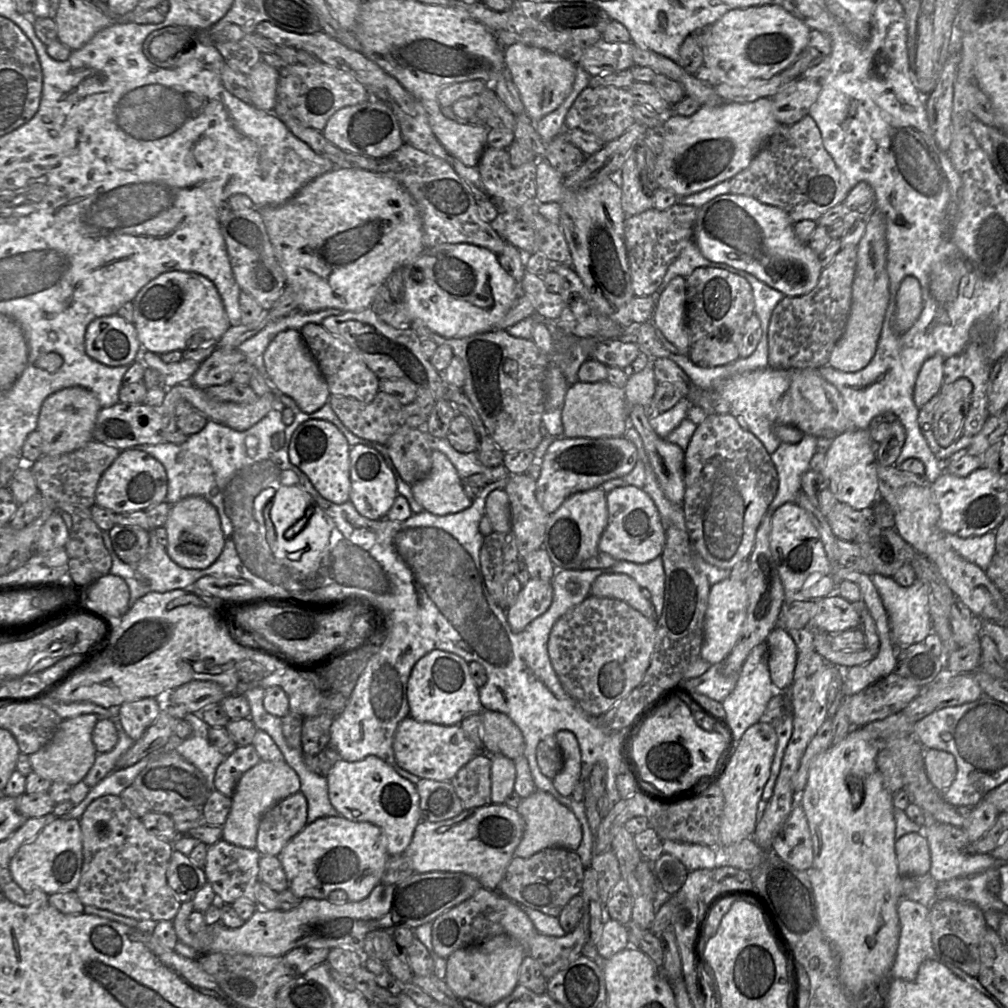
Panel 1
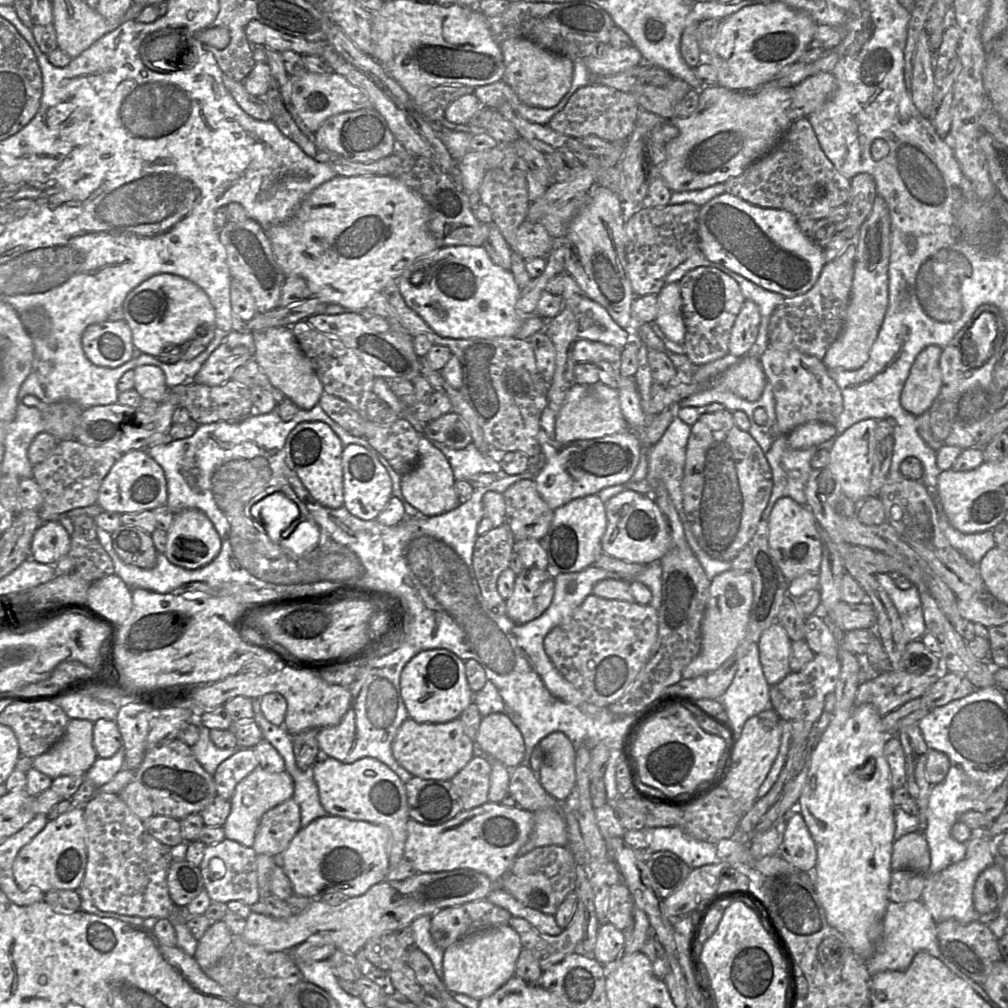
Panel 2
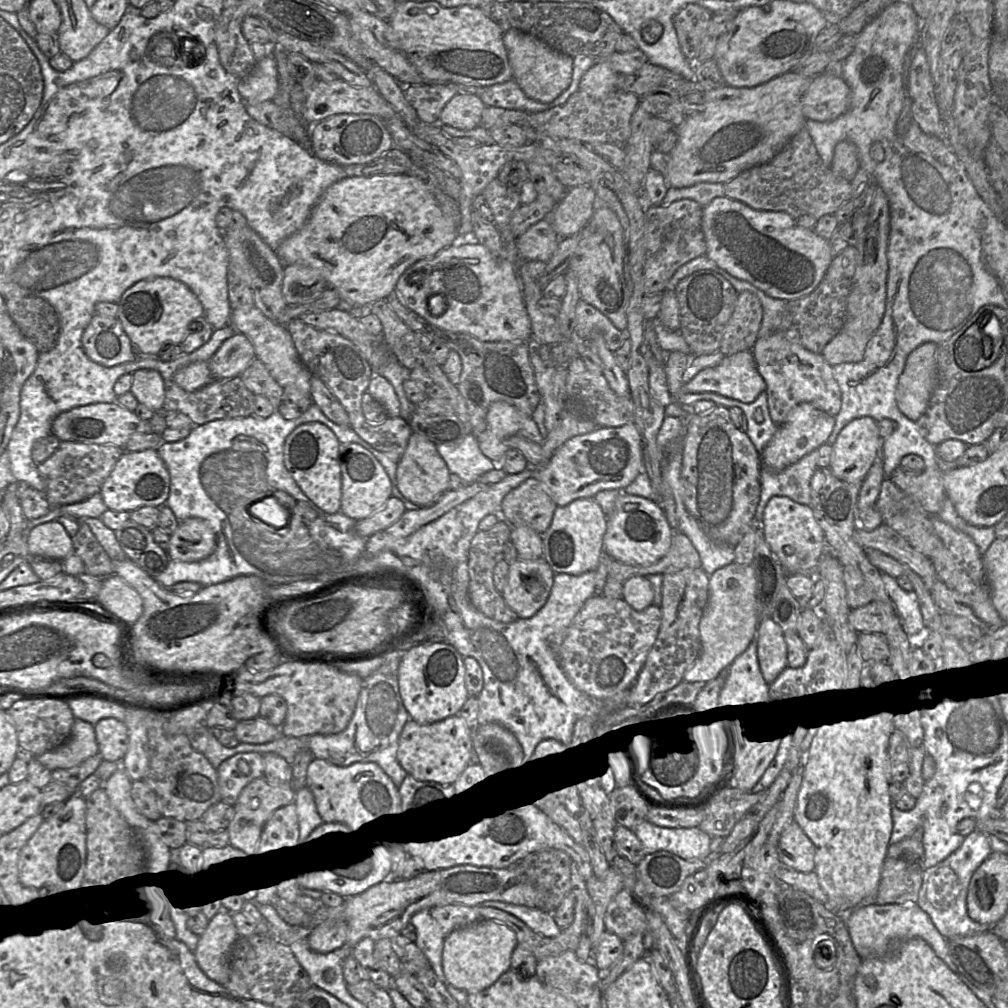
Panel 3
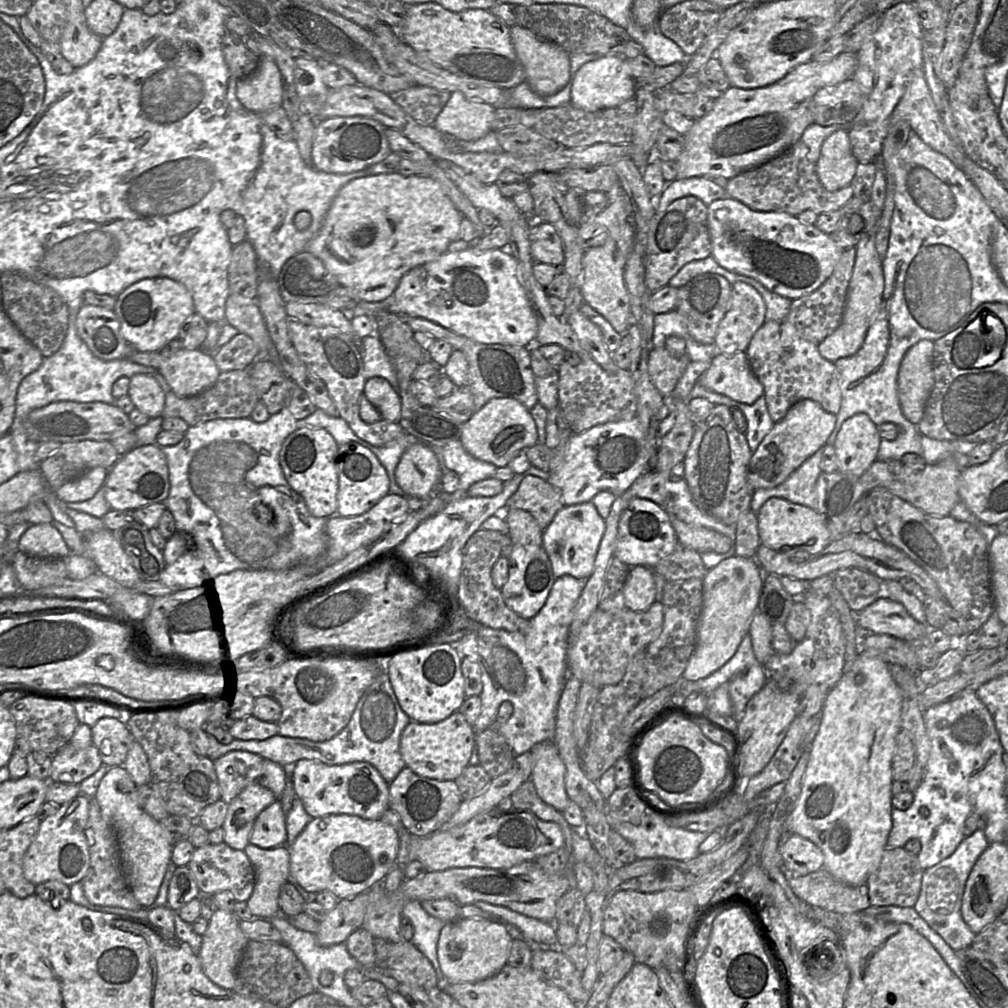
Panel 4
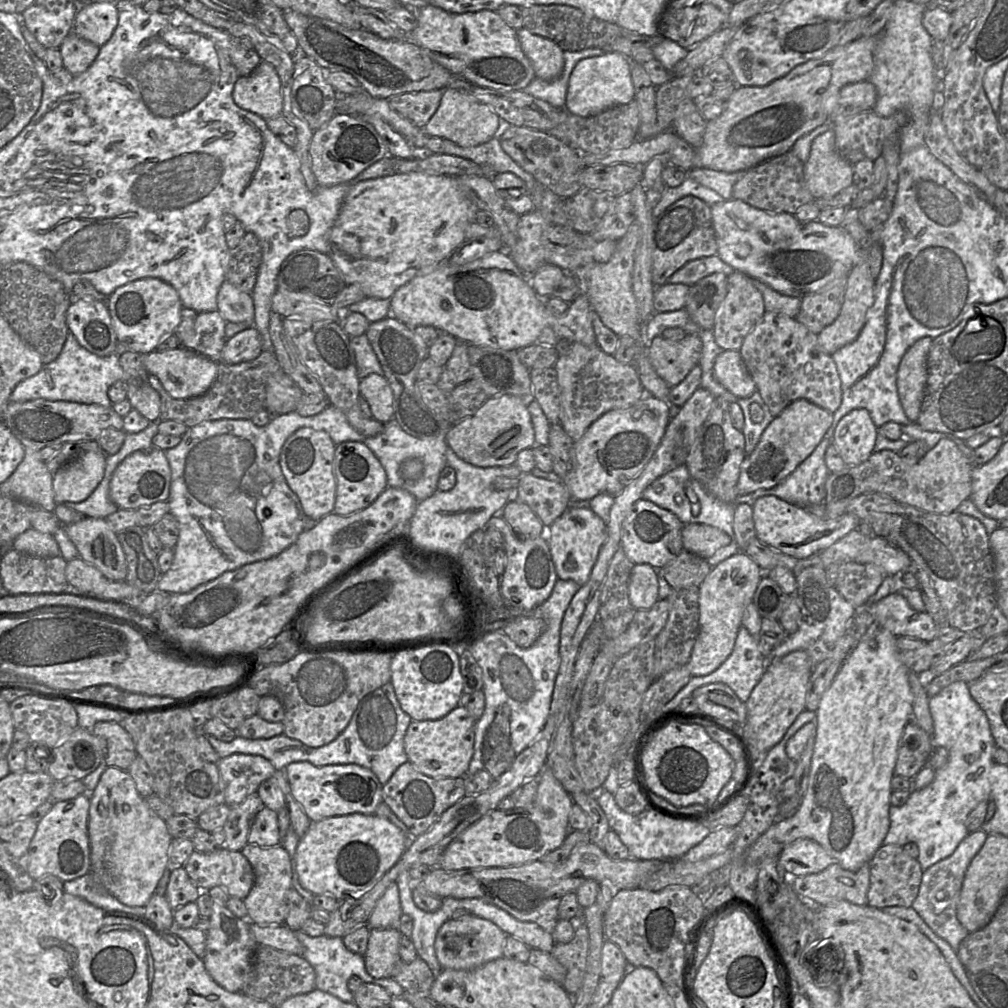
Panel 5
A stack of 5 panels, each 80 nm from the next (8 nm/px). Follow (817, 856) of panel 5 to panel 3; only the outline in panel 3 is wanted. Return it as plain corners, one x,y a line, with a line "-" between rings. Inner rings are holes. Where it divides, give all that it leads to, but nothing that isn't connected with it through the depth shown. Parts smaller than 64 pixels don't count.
793,821
778,842
779,861
799,872
815,870
815,846
802,828

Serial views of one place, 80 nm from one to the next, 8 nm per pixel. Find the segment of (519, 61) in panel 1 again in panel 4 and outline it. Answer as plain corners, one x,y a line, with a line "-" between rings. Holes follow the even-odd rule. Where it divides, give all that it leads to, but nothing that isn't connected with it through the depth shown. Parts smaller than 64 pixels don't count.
519,25
510,27
511,41
516,55
526,72
526,82
533,92
550,96
565,87
570,79
569,53
557,44

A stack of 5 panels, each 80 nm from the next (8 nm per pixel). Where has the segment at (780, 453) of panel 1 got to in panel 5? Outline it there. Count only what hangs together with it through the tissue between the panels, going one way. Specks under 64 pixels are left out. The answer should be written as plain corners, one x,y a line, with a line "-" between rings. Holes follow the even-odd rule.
824,437
815,450
787,478
776,486
769,489
758,489
747,496
740,497
745,497
744,501
751,506
758,498
768,495
777,496
799,507
811,507
824,503
826,496
825,483
830,474
825,463
825,453
831,443
832,441

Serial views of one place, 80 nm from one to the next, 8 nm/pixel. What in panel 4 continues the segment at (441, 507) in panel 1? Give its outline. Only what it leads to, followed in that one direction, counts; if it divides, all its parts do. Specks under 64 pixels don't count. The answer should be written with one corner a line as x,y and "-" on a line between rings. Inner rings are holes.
420,441
403,453
395,470
397,485
407,495
421,500
428,500
440,489
442,476
436,454

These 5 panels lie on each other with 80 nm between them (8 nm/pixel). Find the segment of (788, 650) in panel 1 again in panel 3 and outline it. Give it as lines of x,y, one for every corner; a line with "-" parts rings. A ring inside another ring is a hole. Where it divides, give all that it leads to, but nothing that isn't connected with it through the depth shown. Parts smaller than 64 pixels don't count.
762,618
755,639
761,673
767,683
772,682
788,666
784,632
772,618

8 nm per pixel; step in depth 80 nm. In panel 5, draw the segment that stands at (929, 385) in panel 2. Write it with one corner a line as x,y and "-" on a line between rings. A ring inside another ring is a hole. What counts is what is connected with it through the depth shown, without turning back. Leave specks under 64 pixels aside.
933,339
917,340
904,354
897,372
897,390
908,419
917,422
925,396
927,359

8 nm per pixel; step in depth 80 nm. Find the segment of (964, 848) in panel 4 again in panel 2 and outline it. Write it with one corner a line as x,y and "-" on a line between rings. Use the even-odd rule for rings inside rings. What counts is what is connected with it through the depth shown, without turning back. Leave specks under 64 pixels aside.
975,833
966,843
966,855
963,860
935,874
926,874
926,884
920,900
931,913
936,924
954,919
961,923
978,921
988,925
991,921
999,917
999,911
988,914
978,913
973,903
975,882
980,873
986,868
994,864
998,865
995,861
996,855
996,850
992,846
988,836

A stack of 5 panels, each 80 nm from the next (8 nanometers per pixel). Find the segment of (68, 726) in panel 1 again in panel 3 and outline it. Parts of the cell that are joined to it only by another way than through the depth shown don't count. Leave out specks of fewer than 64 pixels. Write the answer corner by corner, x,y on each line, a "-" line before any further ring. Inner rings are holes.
75,719
70,737
58,748
46,752
37,760
50,771
77,766
98,753
94,725

